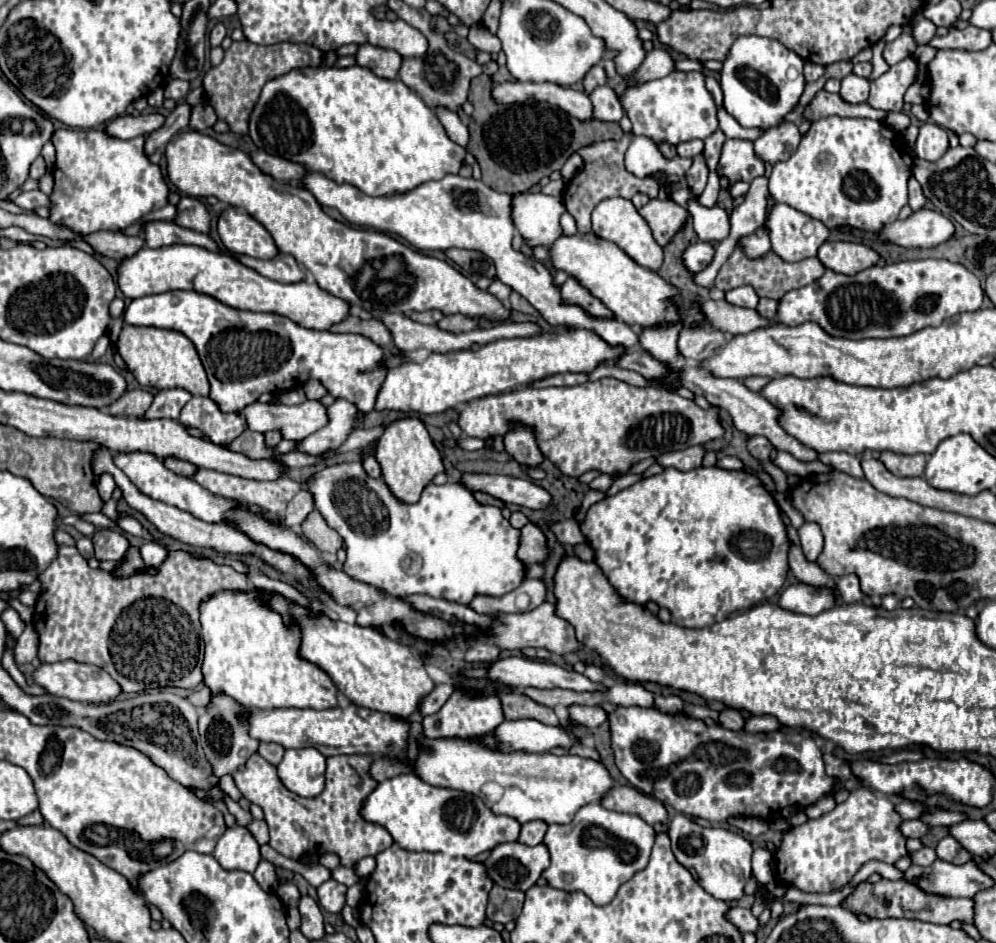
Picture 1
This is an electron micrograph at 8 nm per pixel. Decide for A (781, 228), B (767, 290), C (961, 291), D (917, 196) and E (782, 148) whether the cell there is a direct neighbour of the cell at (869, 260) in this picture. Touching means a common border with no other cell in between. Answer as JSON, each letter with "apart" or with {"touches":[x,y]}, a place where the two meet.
{"A":{"touches":[820,246]},"B":{"touches":[821,262]},"C":{"touches":[849,274]},"D":"apart","E":"apart"}

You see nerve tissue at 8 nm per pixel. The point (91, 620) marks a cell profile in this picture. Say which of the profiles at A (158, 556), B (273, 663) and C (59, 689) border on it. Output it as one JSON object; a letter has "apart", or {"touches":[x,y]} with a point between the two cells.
{"A":{"touches":[164,558]},"B":{"touches":[200,624]},"C":{"touches":[90,664]}}

